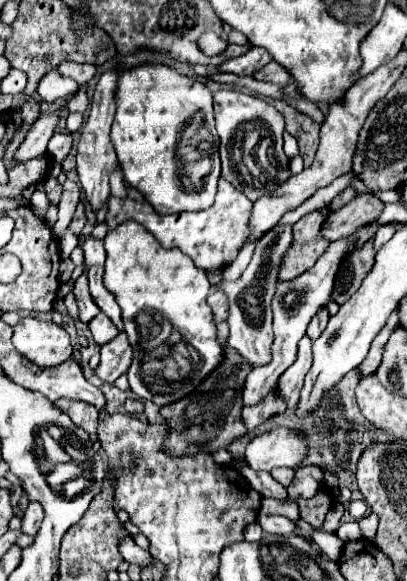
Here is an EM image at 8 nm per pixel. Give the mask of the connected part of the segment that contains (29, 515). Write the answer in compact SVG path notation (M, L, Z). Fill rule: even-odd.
M30 502L26 512L24 512L24 518L22 518L22 532L24 534L36 534L40 524L44 520L44 508L40 502Z

